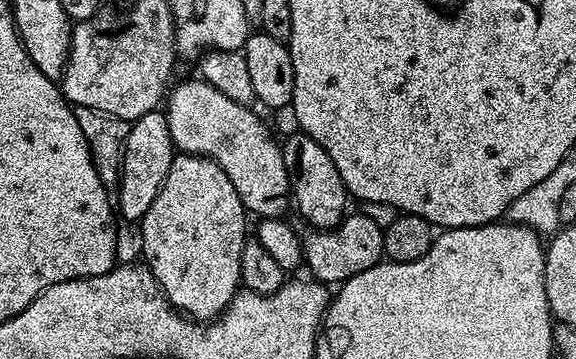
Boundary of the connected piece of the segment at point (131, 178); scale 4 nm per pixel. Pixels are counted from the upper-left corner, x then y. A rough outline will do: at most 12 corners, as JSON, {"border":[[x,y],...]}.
{"border":[[164,110],[132,120],[115,188],[120,218],[151,209],[174,154]]}

